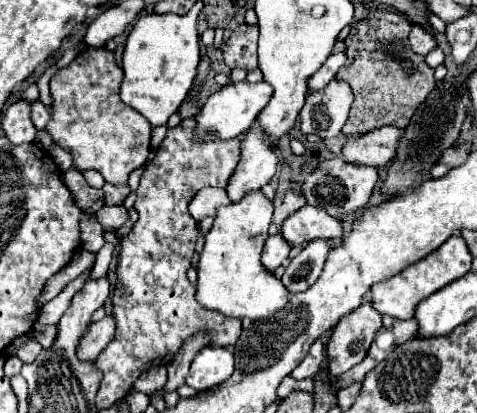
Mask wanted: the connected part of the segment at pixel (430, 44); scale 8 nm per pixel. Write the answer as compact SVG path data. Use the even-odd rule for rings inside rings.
M413 24L413 30L409 34L409 44L411 44L411 50L417 52L417 54L429 54L431 50L437 48L437 40L433 34L429 34L423 26L419 24Z

